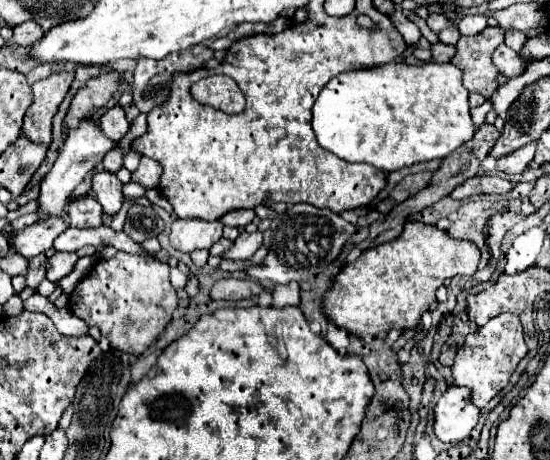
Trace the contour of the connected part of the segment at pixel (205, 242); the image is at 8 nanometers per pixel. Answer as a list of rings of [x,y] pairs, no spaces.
[[[174,220],[170,232],[170,246],[180,252],[192,252],[196,248],[210,248],[222,238],[222,222],[206,220]]]

